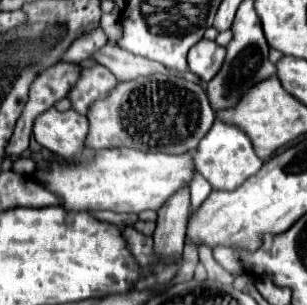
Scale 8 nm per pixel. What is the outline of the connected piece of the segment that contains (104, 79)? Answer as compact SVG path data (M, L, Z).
M105 66L85 68L81 80L69 92L69 98L73 102L73 108L79 114L87 114L87 108L97 98L103 98L113 86L117 86L117 78L113 78L113 74L109 74L109 70Z

